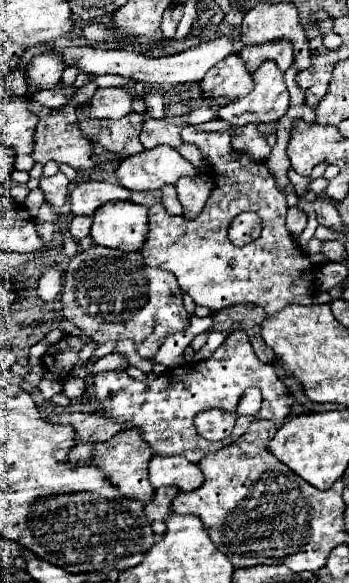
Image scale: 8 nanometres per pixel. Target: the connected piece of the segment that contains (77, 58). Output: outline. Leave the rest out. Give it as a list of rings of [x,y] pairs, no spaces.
[[[220,37],[214,41],[206,41],[200,43],[188,51],[182,51],[178,55],[170,55],[170,57],[146,57],[134,51],[126,51],[126,49],[94,49],[94,47],[64,47],[64,49],[54,49],[62,55],[64,63],[68,67],[78,67],[80,71],[88,73],[88,75],[104,75],[104,73],[112,73],[112,75],[122,75],[122,77],[130,77],[134,81],[144,81],[144,83],[200,83],[202,77],[206,75],[206,71],[220,63],[222,59],[226,59],[232,53],[232,41],[228,37]]]

